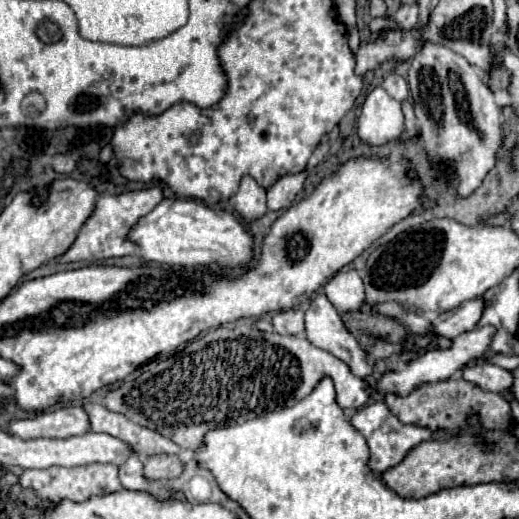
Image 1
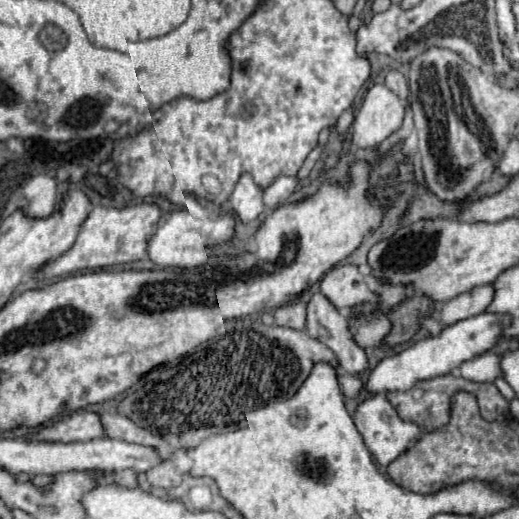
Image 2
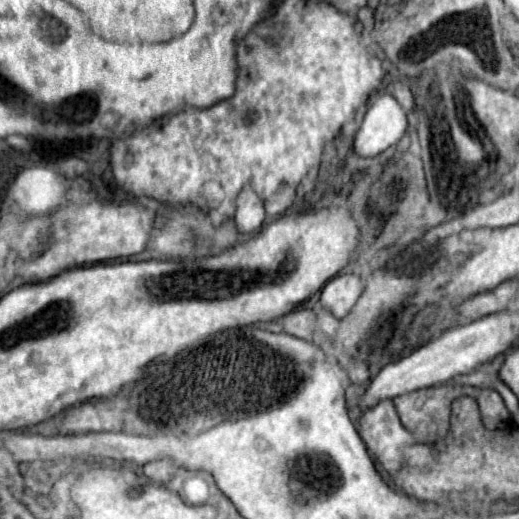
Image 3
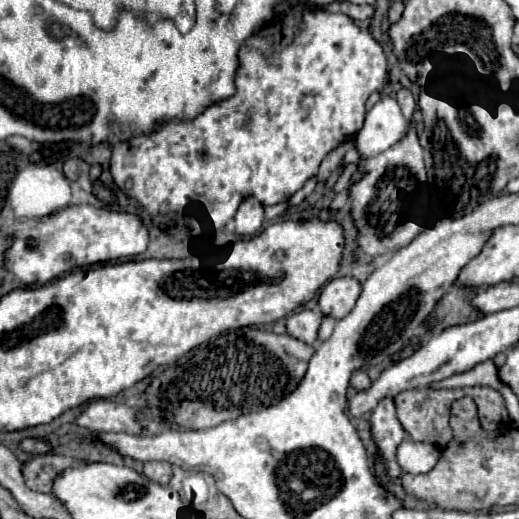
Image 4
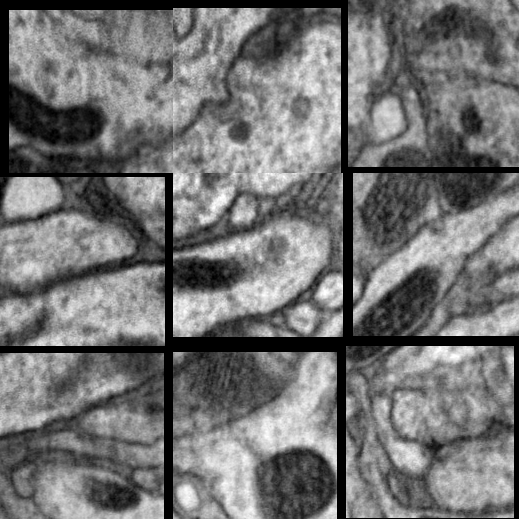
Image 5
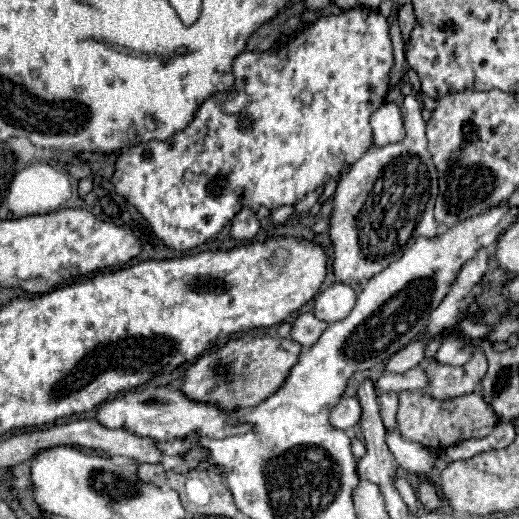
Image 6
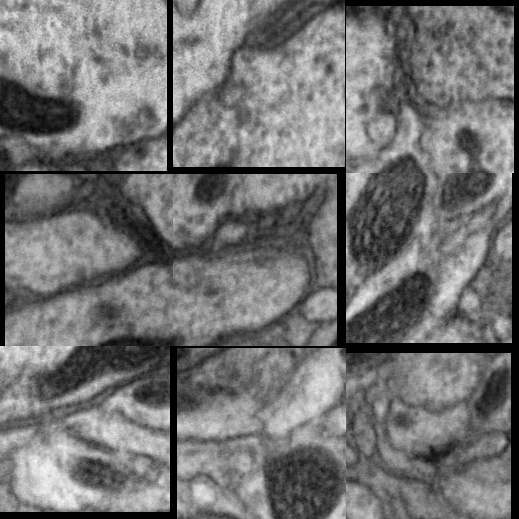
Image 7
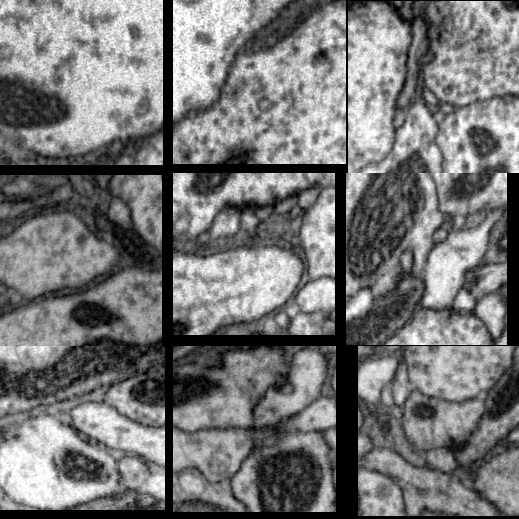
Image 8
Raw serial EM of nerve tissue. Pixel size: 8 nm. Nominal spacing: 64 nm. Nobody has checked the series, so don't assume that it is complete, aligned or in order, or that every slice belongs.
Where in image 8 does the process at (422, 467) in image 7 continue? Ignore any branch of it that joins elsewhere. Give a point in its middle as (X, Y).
(444, 459)

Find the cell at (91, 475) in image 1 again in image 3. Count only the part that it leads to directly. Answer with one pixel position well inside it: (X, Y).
(54, 508)

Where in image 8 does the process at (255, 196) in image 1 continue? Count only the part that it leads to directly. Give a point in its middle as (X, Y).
(227, 223)

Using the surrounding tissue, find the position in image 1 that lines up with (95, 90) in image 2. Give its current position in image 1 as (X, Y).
(93, 83)

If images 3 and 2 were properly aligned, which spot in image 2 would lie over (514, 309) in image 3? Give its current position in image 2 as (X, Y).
(512, 302)

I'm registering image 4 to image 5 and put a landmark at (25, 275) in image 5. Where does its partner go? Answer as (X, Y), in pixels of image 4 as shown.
(33, 272)

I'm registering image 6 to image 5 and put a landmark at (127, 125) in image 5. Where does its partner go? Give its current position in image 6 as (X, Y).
(119, 115)

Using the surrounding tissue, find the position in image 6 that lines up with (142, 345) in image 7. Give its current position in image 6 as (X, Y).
(137, 344)

